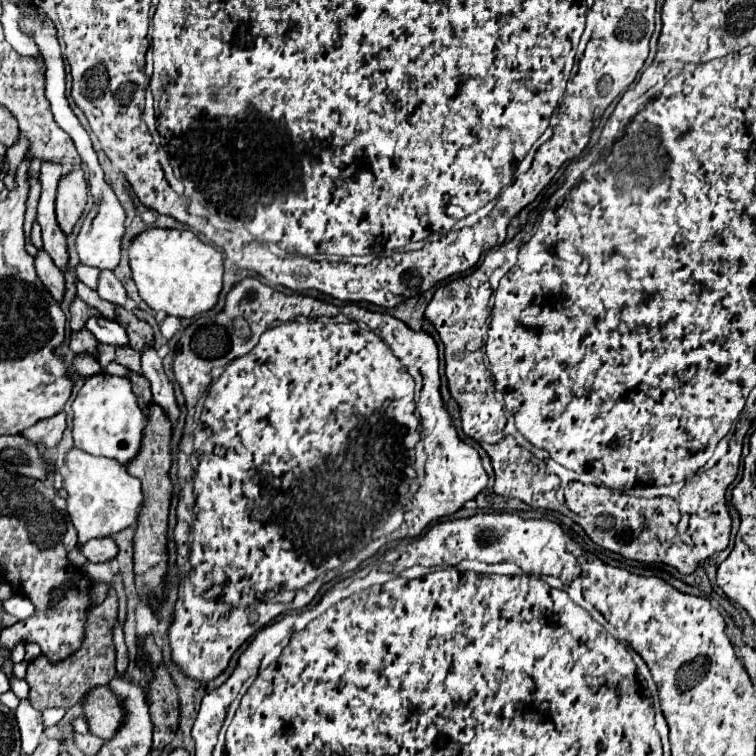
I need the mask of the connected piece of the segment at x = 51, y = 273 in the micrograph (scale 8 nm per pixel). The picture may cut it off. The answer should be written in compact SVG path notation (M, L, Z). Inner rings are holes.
M38 250L36 258L34 258L34 264L36 264L38 278L42 280L46 290L60 302L62 294L64 294L64 276L62 276L62 270L50 260L50 256L44 250Z

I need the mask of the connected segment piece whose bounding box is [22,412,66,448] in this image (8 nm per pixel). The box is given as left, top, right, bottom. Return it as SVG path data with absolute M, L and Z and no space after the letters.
M60 412L52 418L46 418L38 424L34 424L30 430L22 432L24 438L28 438L30 442L34 442L36 446L42 444L44 448L52 448L58 444L58 440L62 438L62 432L66 428L66 414Z

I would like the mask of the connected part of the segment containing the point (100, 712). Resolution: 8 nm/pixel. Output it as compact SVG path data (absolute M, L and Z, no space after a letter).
M96 686L80 704L88 718L86 722L90 732L104 740L110 740L124 718L120 710L120 700L108 690L108 686Z

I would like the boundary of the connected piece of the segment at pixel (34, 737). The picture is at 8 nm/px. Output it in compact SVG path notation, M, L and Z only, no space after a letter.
M24 698L16 708L16 720L22 734L22 754L30 754L40 744L40 734L44 730L42 714L32 708L30 700Z

